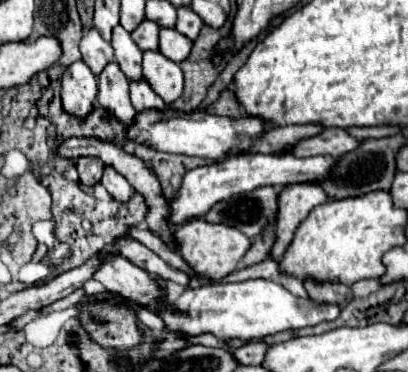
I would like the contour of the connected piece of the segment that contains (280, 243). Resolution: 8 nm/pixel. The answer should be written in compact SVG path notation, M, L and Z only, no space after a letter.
M290 184L278 192L278 216L276 216L276 240L268 258L278 260L294 238L300 222L310 210L328 200L326 192L318 184Z

